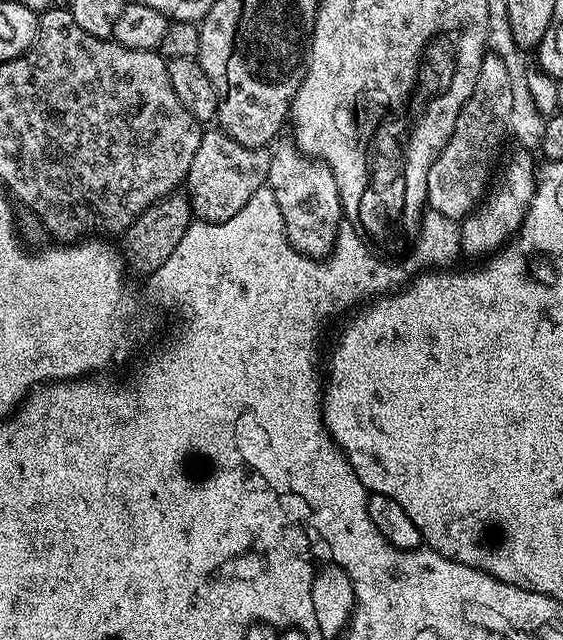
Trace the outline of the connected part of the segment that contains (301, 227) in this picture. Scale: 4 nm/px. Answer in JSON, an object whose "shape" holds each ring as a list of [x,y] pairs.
{"shape":[[[276,139],[270,149],[271,161],[266,182],[266,187],[273,190],[273,198],[281,210],[283,232],[287,235],[287,241],[303,256],[312,258],[329,256],[335,249],[335,240],[339,237],[339,225],[344,219],[333,170],[329,170],[325,162],[305,155],[295,145],[294,139],[283,139]]]}

